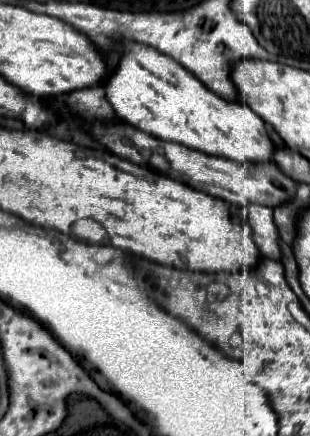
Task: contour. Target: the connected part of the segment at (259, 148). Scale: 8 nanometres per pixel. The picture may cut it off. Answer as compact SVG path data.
M124 41L122 61L112 71L112 79L106 81L104 93L118 119L144 133L152 133L152 137L240 163L270 161L272 157L274 145L268 139L264 121L246 103L220 99L170 55L148 49L144 43Z

